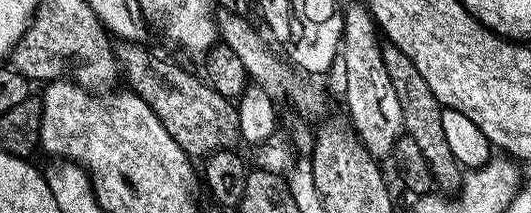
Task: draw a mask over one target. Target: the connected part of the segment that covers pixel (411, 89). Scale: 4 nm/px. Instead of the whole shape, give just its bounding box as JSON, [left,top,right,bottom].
[380,41,462,193]

